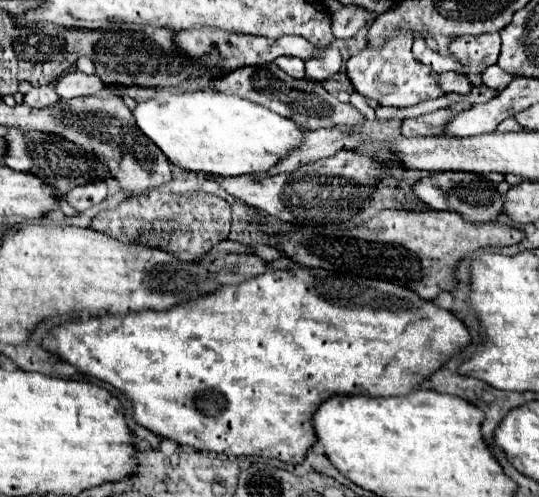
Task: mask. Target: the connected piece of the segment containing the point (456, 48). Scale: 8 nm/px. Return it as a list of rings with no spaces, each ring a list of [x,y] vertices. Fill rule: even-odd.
[[[497,32],[483,36],[459,36],[449,44],[449,52],[463,64],[461,74],[469,78],[471,88],[481,86],[481,74],[487,66],[497,62],[499,50],[501,40]]]

